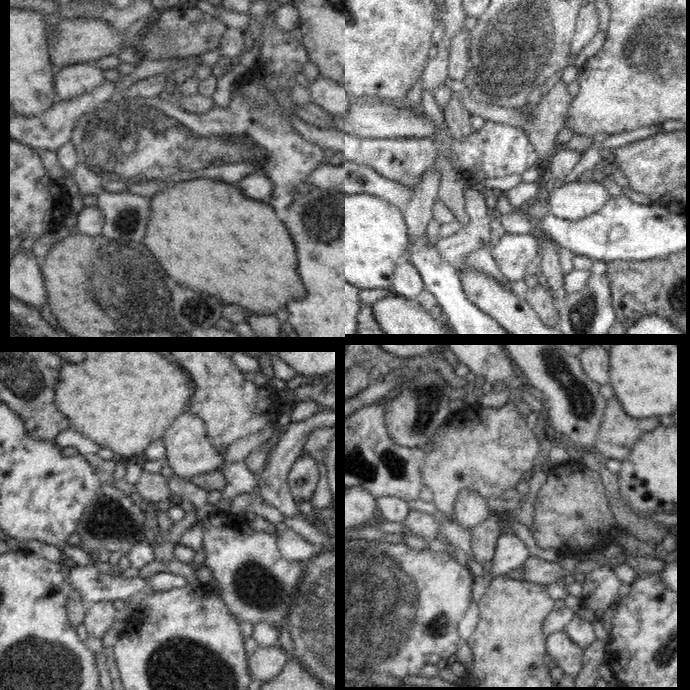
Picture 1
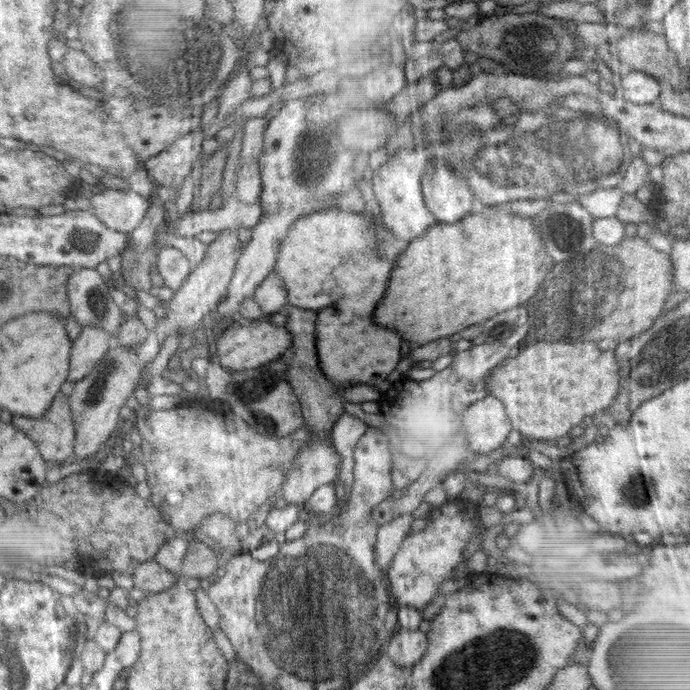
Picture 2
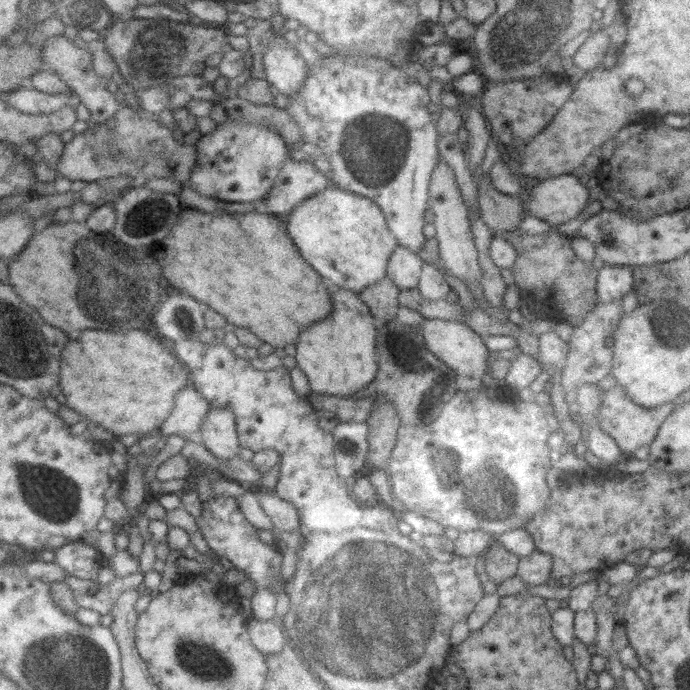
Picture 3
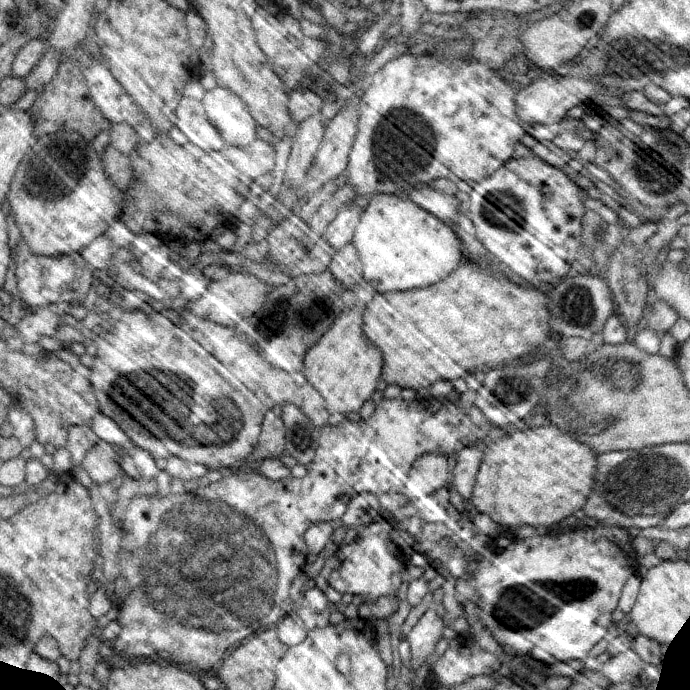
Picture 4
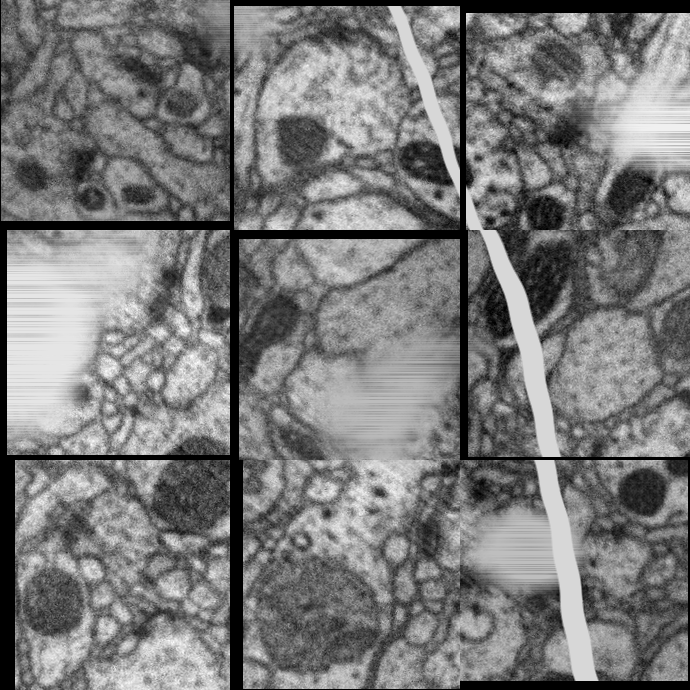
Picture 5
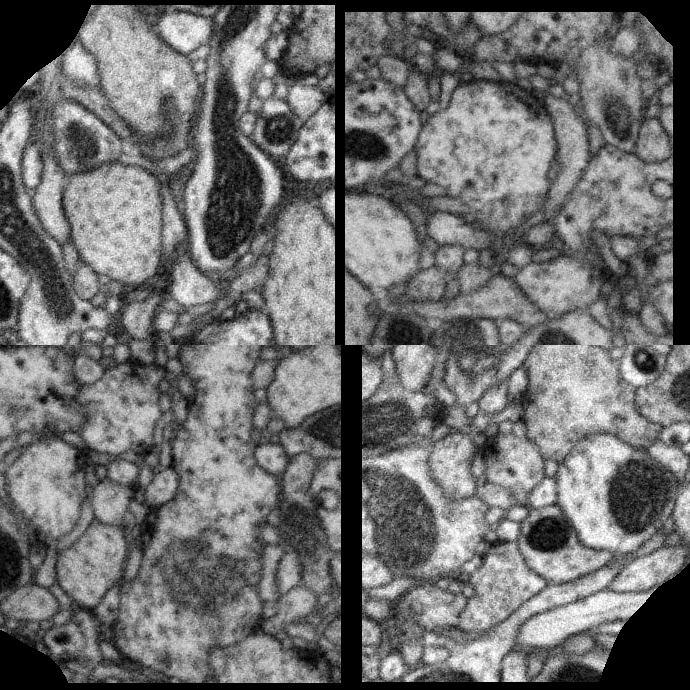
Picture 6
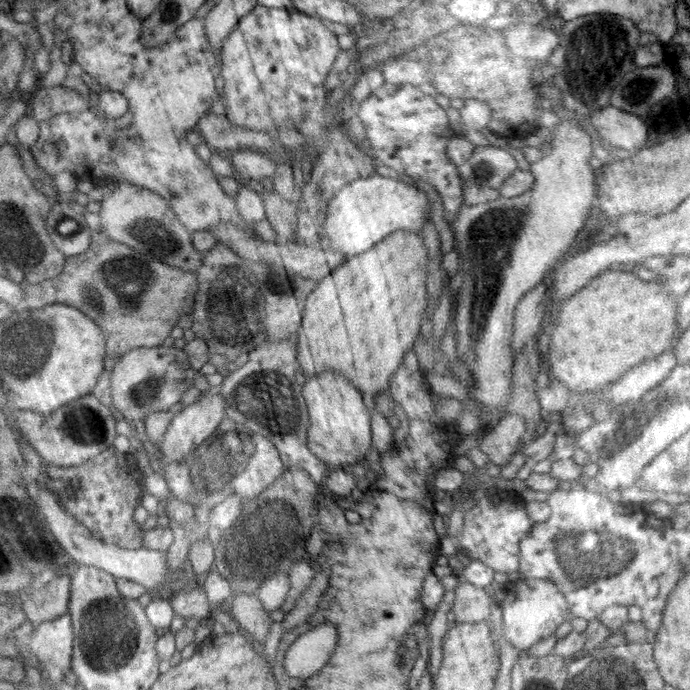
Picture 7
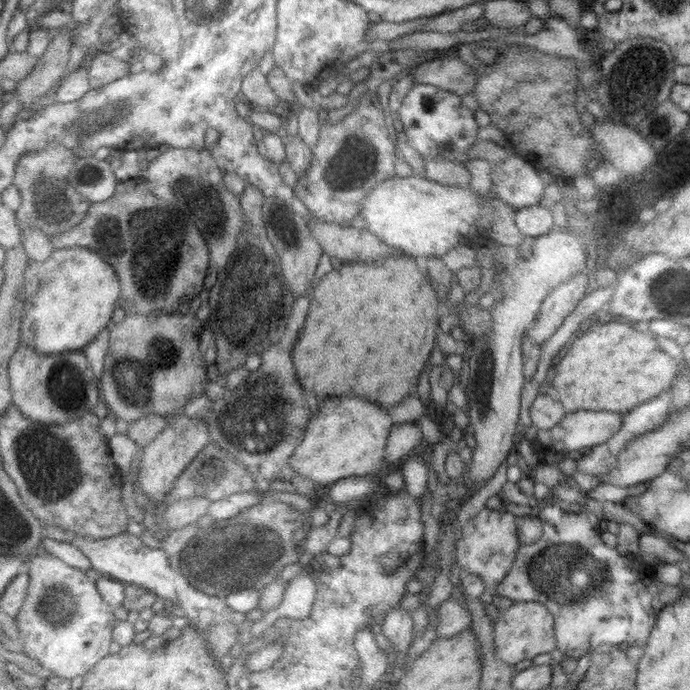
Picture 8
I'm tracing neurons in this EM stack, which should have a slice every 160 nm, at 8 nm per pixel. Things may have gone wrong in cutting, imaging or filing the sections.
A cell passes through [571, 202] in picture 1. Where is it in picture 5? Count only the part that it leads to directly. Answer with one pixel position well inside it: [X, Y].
[132, 189]

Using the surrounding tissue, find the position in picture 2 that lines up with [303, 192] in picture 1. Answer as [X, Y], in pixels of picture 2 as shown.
[392, 216]

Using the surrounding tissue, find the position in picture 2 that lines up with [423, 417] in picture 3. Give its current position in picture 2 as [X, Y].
[270, 419]

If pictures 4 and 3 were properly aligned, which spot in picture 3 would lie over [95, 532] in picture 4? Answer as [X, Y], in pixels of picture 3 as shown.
[480, 632]

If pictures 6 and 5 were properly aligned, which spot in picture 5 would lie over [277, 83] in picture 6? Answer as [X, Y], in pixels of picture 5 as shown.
[569, 171]

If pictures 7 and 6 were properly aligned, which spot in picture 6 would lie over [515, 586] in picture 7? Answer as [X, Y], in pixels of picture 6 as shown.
[79, 459]

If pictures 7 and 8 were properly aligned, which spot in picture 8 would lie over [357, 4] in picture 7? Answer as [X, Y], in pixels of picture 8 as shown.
[404, 4]

